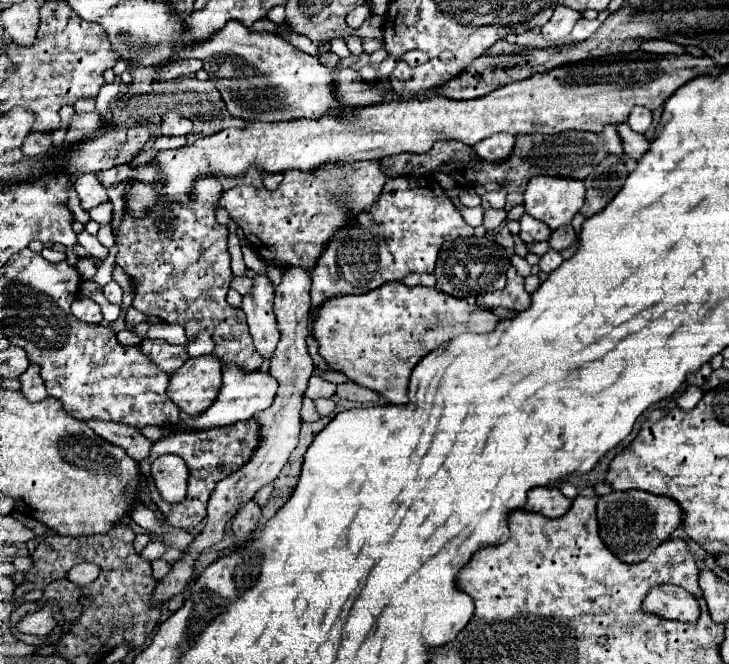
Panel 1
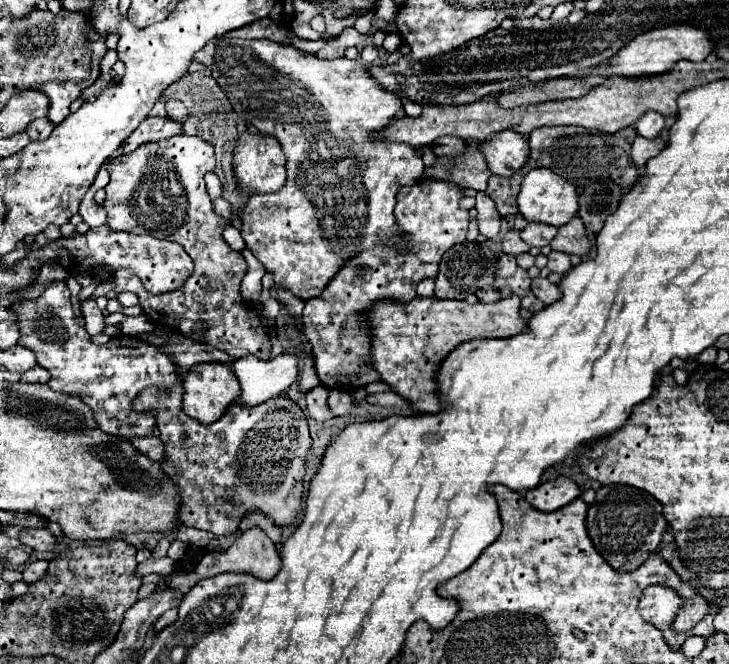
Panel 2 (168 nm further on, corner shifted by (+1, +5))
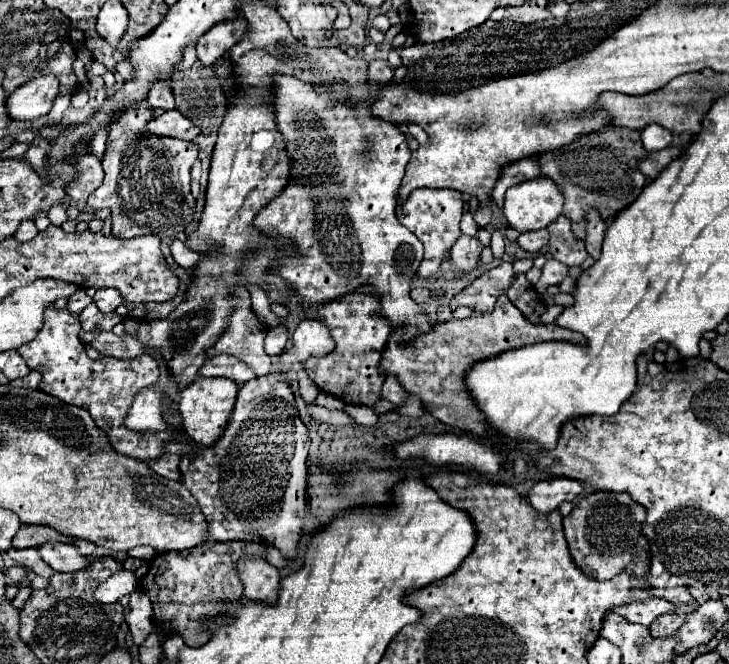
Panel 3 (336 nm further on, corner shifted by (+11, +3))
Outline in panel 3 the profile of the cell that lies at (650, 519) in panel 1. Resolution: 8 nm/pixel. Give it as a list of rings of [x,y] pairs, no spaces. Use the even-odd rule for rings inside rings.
[[[591,493],[585,499],[581,499],[573,511],[563,519],[563,531],[569,545],[569,553],[573,563],[597,581],[609,581],[617,573],[627,567],[627,563],[633,561],[631,549],[635,547],[641,525],[645,521],[645,509],[637,505],[629,495],[617,495],[617,493]]]

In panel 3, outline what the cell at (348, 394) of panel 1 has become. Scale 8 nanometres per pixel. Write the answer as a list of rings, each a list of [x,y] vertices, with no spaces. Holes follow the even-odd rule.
[[[411,395],[411,397],[407,399],[407,403],[405,403],[403,407],[397,409],[397,413],[401,413],[401,415],[409,415],[409,417],[421,417],[421,415],[425,413],[425,407],[423,407],[423,403],[421,403],[419,397]]]

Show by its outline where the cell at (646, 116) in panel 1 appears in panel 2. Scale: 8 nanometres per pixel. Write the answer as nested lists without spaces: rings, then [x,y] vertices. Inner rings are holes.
[[[647,111],[643,113],[643,117],[639,117],[639,121],[635,123],[635,129],[639,135],[651,139],[651,137],[657,137],[659,131],[665,127],[665,121],[663,121],[663,115],[661,113],[655,113],[655,111]]]

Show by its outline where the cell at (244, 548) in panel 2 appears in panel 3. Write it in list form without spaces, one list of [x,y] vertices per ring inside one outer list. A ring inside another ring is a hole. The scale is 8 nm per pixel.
[[[245,557],[239,561],[239,575],[245,585],[245,599],[273,605],[279,595],[279,571],[271,567],[265,559]]]

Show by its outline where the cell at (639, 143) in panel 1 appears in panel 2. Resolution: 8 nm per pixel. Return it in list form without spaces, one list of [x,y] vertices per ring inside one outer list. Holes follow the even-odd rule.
[[[637,135],[635,141],[633,141],[631,159],[637,163],[637,167],[643,167],[643,165],[647,163],[647,159],[655,157],[665,145],[667,145],[667,139],[665,139],[665,141],[659,139],[659,137],[655,137],[655,139],[645,139],[645,137]]]

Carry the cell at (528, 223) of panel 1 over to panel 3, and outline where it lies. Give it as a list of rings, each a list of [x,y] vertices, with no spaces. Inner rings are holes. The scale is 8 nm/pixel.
[[[539,229],[539,231],[531,231],[531,233],[521,233],[517,243],[521,245],[521,249],[525,249],[529,253],[537,253],[537,251],[541,251],[543,245],[549,243],[549,231]]]

